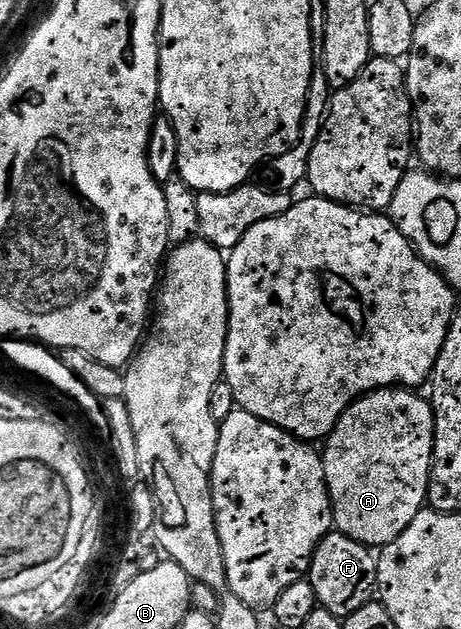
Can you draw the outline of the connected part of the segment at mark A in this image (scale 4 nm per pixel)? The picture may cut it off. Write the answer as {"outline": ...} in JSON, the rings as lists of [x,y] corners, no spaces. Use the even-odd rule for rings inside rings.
{"outline":[[[382,388],[379,392],[368,392],[361,396],[336,422],[336,426],[330,431],[329,436],[324,441],[324,447],[321,449],[322,465],[326,475],[326,485],[330,491],[330,505],[334,507],[334,528],[343,532],[348,538],[366,545],[371,550],[381,550],[386,545],[391,544],[416,518],[416,514],[422,511],[428,500],[430,490],[430,465],[434,463],[434,408],[425,395],[408,388]]]}

